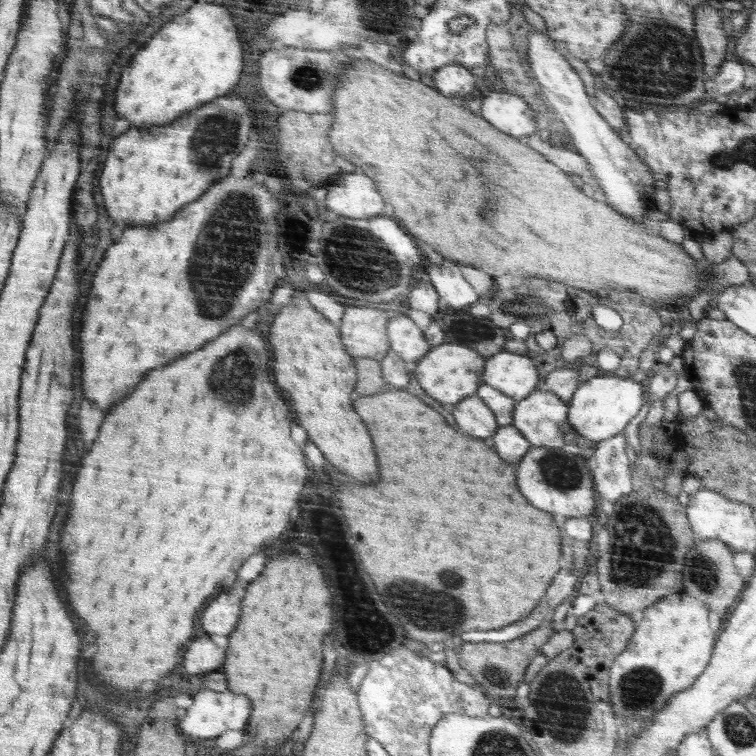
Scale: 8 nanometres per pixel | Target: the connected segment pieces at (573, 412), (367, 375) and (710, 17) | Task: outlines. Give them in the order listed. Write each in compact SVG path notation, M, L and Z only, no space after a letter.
M596 376L576 388L573 400L568 402L569 423L580 433L583 445L588 449L624 430L624 426L638 414L644 404L644 388L632 378L620 376Z
M357 357L358 386L354 392L354 401L358 398L372 396L391 390L391 386L384 379L381 361L376 359Z
M711 5L697 6L696 31L697 40L704 50L705 74L707 78L717 76L720 66L726 61L726 48L728 48L728 35L722 29L720 12Z

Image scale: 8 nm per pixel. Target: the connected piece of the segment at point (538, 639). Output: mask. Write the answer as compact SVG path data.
M546 618L538 628L519 639L508 642L463 642L460 646L459 664L487 693L500 698L514 698L517 694L516 686L525 678L526 668L541 653L541 648L555 632L552 620Z

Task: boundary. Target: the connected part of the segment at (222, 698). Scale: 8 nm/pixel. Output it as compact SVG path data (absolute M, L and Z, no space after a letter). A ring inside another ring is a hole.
M210 689L194 693L192 705L187 709L186 715L179 719L178 731L185 738L216 739L228 730L240 730L249 724L252 704L250 698L244 694L232 694L232 692L217 692Z

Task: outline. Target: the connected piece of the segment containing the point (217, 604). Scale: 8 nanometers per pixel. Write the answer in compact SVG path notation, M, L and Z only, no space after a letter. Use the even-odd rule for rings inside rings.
M226 592L210 601L202 612L202 628L206 634L230 634L240 618L240 596Z

